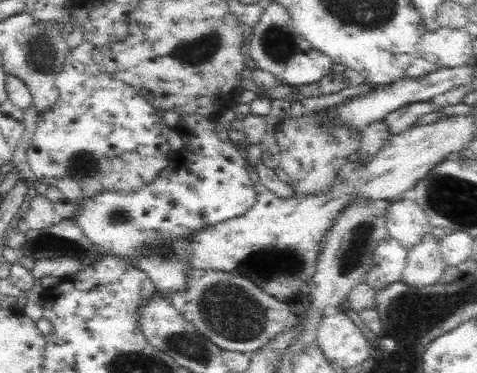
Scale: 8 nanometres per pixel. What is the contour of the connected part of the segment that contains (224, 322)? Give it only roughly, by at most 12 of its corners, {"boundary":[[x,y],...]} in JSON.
{"boundary":[[236,272],[187,273],[172,303],[224,351],[253,351],[296,315]]}

